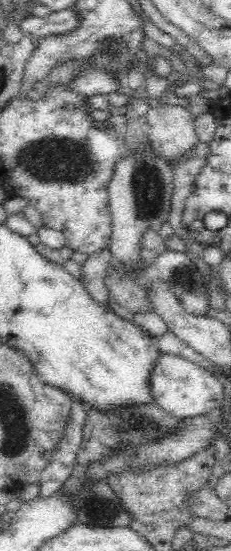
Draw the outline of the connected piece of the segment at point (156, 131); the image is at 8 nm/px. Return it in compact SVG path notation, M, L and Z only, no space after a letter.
M153 105L147 114L148 141L170 164L179 164L179 157L193 150L199 142L196 127L187 106Z

